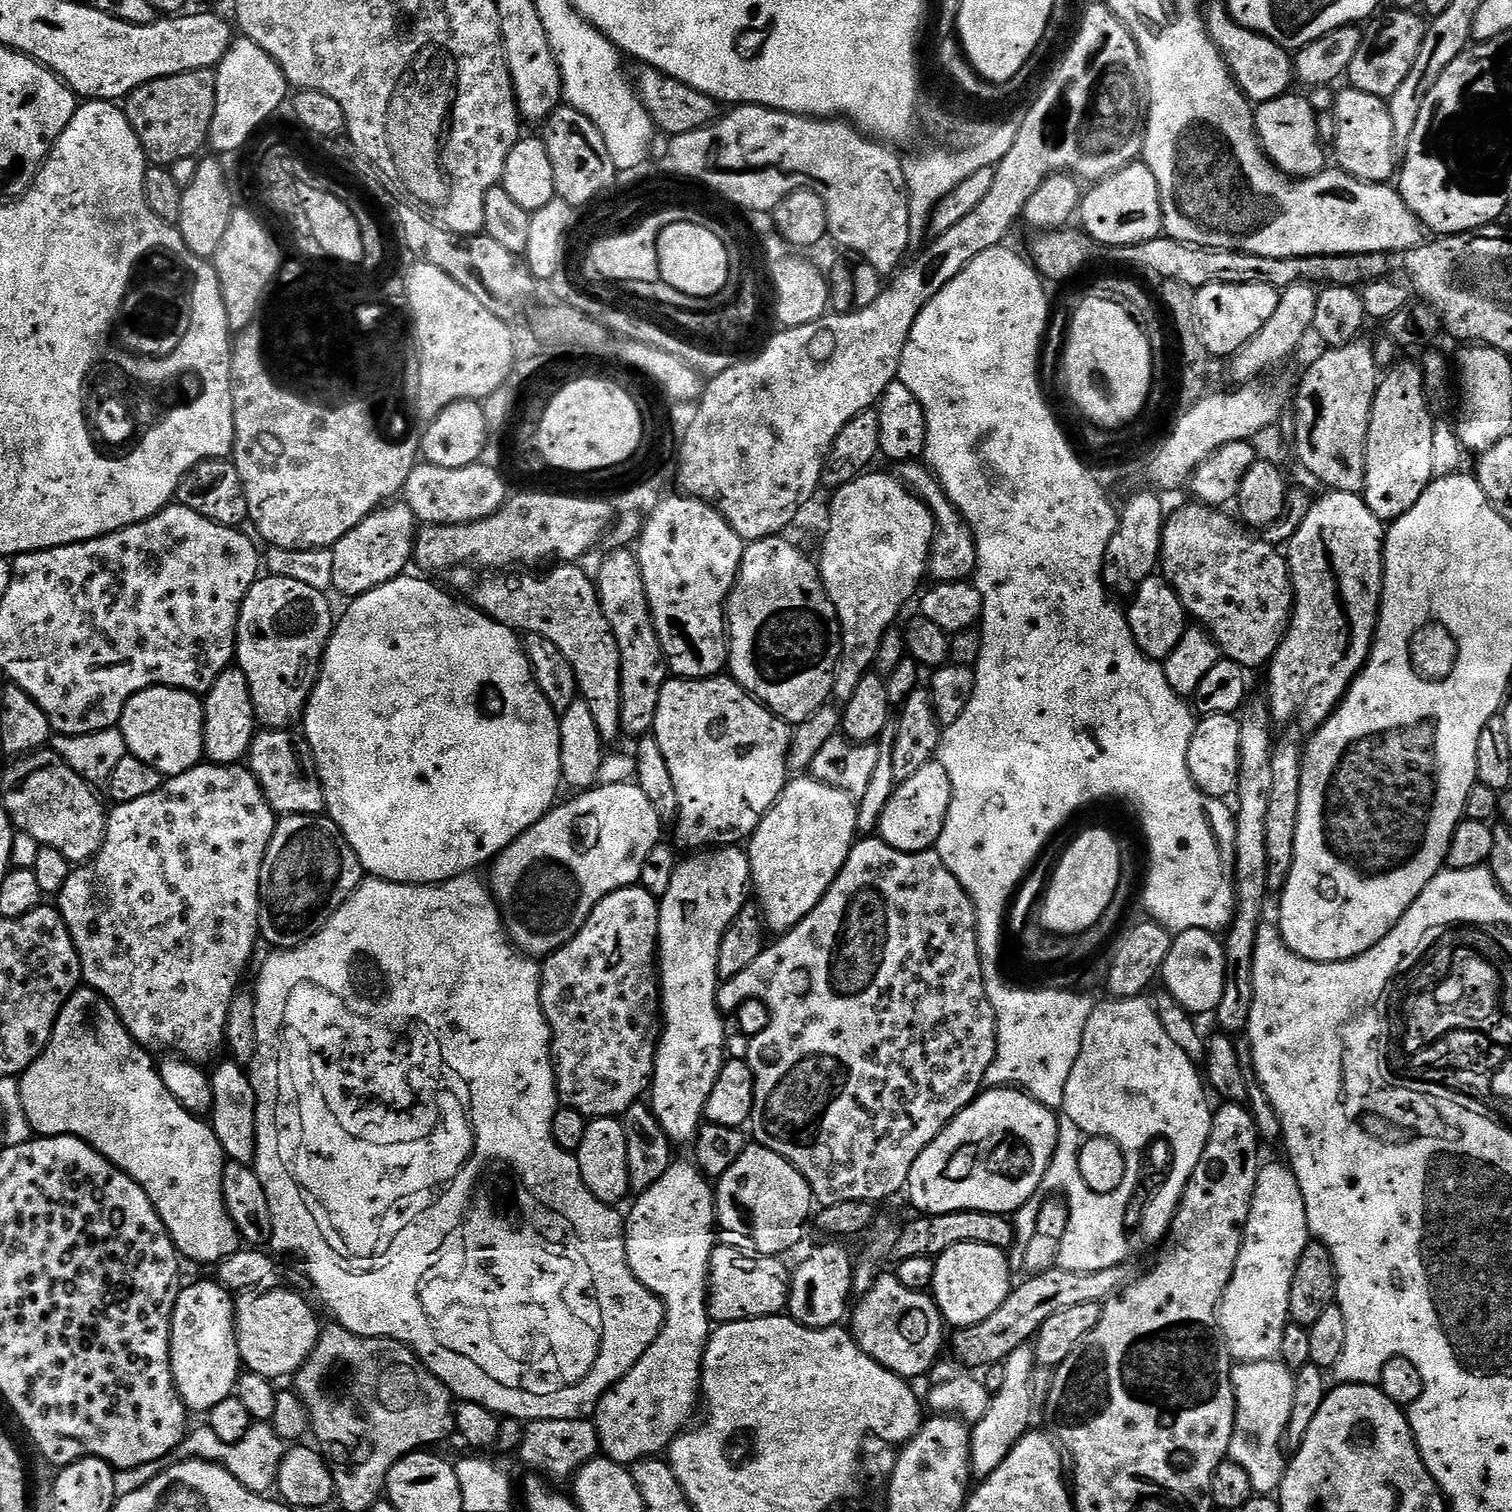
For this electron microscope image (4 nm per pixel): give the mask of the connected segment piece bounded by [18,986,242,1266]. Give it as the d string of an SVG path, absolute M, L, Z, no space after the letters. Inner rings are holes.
M81 986L76 989L76 992L62 1006L62 1010L58 1014L56 1025L52 1031L52 1037L47 1046L45 1046L43 1054L25 1072L20 1073L18 1077L21 1108L25 1112L29 1125L37 1137L77 1136L79 1140L85 1140L90 1147L96 1149L97 1152L101 1152L115 1168L120 1168L126 1175L132 1176L134 1182L138 1182L138 1186L142 1186L142 1190L146 1190L146 1198L150 1198L150 1202L154 1206L158 1218L162 1218L162 1222L166 1226L170 1238L175 1242L176 1250L180 1253L181 1257L185 1261L197 1260L200 1264L215 1266L220 1261L230 1258L230 1254L240 1251L242 1247L240 1235L230 1218L230 1214L226 1210L224 1195L222 1194L222 1174L224 1173L226 1157L222 1146L218 1142L218 1138L214 1134L211 1123L205 1122L199 1116L191 1116L176 1101L174 1094L170 1094L170 1090L166 1090L157 1065L155 1063L152 1065L151 1058L153 1059L145 1049L141 1048L132 1039L131 1034L124 1029L124 1024L120 1021L120 1015L113 1010L112 1005L103 996L99 996L93 988Z

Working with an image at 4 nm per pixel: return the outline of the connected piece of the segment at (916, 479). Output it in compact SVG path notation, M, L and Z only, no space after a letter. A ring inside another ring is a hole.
M908 462L903 465L902 479L932 511L936 519L936 536L932 540L932 552L928 555L927 575L933 576L933 581L941 584L964 582L976 570L976 543L972 528L964 520L964 516L950 498L944 493L940 480L932 473L931 468L924 462Z

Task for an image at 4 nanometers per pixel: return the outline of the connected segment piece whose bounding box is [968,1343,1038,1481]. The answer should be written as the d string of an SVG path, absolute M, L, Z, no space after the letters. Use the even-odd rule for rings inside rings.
M1031 1343L1018 1346L1014 1354L1010 1354L1004 1361L1006 1378L998 1392L993 1395L986 1414L974 1425L970 1431L970 1466L972 1475L977 1481L990 1478L998 1466L1014 1450L1014 1446L1033 1427L1032 1424L1032 1375L1038 1372L1036 1350Z

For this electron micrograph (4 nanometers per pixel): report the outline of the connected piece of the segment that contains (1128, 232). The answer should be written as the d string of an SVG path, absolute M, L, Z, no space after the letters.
M1143 162L1127 164L1122 170L1110 174L1104 180L1095 181L1092 188L1083 193L1078 209L1083 231L1097 245L1108 244L1109 249L1128 248L1131 244L1150 242L1164 232L1164 208L1160 205L1158 182Z

